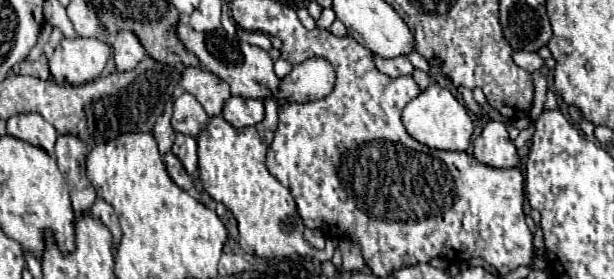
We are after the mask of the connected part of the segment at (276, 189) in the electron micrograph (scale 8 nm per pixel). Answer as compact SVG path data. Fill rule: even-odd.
M265 97L265 119L253 127L245 127L245 129L235 129L233 125L229 125L223 117L211 117L207 123L207 129L199 135L197 139L197 153L199 153L199 175L201 175L201 183L203 189L217 201L223 203L237 219L239 223L239 245L245 253L257 255L257 257L289 257L289 255L301 255L301 257L315 257L319 261L327 261L333 255L333 249L337 247L333 241L327 243L327 247L323 251L313 249L305 239L303 239L303 221L297 213L295 201L291 197L291 193L267 171L265 167L265 153L267 147L273 141L275 129L277 129L277 101L273 97Z

